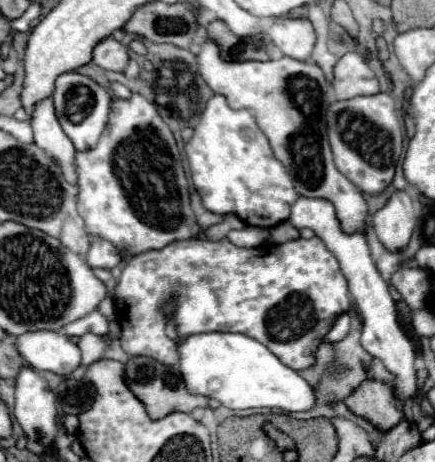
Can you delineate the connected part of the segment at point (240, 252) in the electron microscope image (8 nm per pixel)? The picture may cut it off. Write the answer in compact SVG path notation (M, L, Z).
M299 237L281 245L259 245L253 249L237 247L229 239L173 241L173 245L165 245L165 249L151 249L149 253L131 257L119 277L113 301L117 305L117 321L123 329L119 341L127 355L145 355L163 365L177 363L177 343L165 335L165 317L159 311L159 305L173 295L179 299L175 315L179 335L185 337L191 333L209 331L245 333L263 343L273 355L295 371L307 369L315 363L315 351L323 343L323 337L333 327L335 319L351 307L347 279L343 277L335 255L319 237Z

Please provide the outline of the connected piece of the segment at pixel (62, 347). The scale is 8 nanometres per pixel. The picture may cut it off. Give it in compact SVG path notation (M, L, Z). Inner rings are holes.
M33 331L17 337L19 355L35 371L51 371L57 375L73 373L81 363L81 351L69 337L57 331Z

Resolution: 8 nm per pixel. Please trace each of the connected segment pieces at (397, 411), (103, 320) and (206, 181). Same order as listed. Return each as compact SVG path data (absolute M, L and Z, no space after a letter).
M373 379L363 381L361 387L345 399L345 405L351 413L373 423L381 433L389 431L403 419L403 401L395 399L393 387Z
M95 309L93 313L69 323L63 327L65 335L85 335L85 333L95 333L95 335L105 335L109 331L109 321L105 315L101 315L99 309Z
M213 95L207 101L207 107L201 115L199 125L195 127L191 141L185 145L185 155L191 169L191 179L195 183L197 193L203 199L205 209L213 213L221 213L221 215L233 213L243 223L251 227L261 227L261 229L271 229L279 225L281 221L289 219L291 207L299 197L297 191L293 189L293 177L289 177L289 171L273 157L267 137L257 127L253 113L249 113L247 109L235 111L227 105L227 99L223 95Z

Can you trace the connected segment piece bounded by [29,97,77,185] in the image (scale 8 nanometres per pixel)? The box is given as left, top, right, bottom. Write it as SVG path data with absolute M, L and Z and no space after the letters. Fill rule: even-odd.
M45 97L41 99L31 113L29 125L33 129L33 141L37 147L43 147L43 151L61 167L65 179L75 185L75 147L71 139L63 133L55 109L53 109L53 99Z

